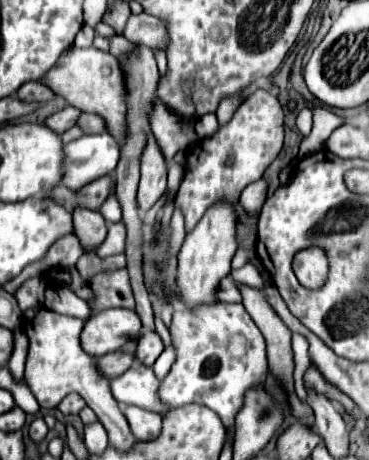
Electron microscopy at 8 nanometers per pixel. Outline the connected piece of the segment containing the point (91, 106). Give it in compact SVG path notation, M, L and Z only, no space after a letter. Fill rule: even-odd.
M69 48L65 50L57 64L47 70L43 76L43 82L55 92L61 94L67 104L83 110L83 112L95 112L105 118L107 132L115 138L121 138L123 126L125 126L125 86L123 86L123 74L119 70L119 62L109 52L97 50L97 48Z

